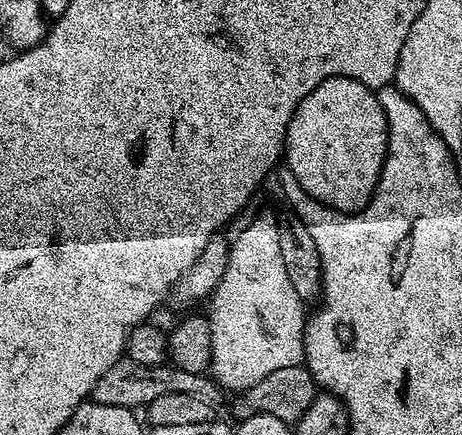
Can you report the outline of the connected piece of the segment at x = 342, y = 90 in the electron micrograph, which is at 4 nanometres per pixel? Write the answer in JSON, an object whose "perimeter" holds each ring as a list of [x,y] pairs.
{"perimeter":[[[327,78],[293,112],[287,125],[285,165],[297,176],[297,184],[324,206],[344,214],[364,210],[375,195],[387,159],[387,111],[374,89],[352,78]]]}

